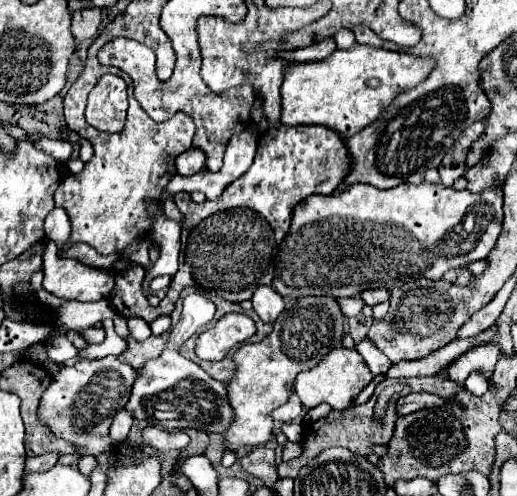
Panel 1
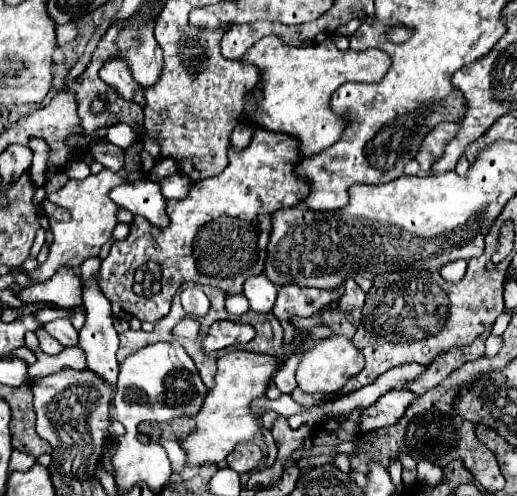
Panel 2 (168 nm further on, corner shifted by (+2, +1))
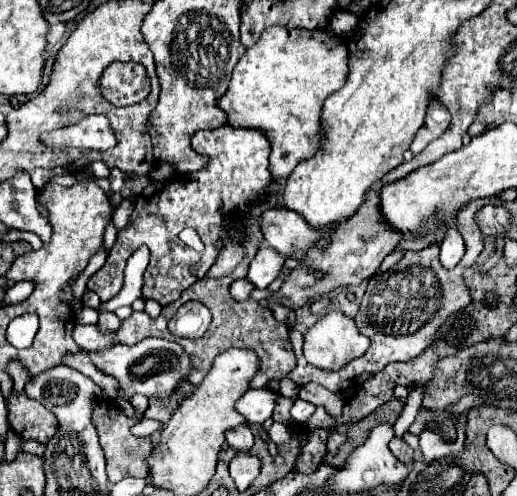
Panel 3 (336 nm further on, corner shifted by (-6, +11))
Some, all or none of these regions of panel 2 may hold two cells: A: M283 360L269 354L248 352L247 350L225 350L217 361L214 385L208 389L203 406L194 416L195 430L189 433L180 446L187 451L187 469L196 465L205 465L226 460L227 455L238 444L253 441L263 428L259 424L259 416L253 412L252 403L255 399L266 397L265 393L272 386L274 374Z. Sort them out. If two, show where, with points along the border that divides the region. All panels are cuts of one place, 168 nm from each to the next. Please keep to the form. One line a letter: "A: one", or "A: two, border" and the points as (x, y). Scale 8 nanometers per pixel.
A: one

